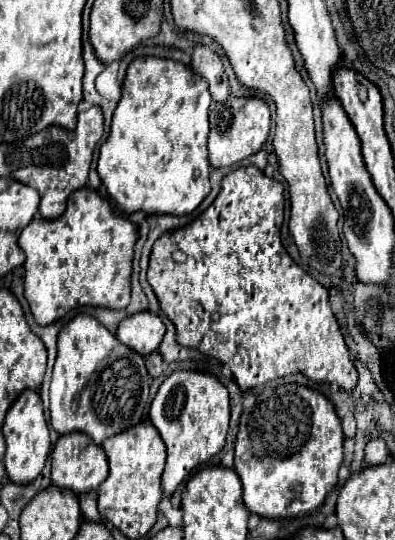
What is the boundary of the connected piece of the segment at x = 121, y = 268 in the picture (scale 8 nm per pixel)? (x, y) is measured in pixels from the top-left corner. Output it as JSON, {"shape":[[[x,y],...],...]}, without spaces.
{"shape":[[[80,188],[68,196],[66,212],[54,220],[34,218],[20,234],[20,248],[26,254],[24,262],[24,296],[30,304],[36,324],[48,326],[76,306],[102,306],[124,310],[130,304],[130,274],[134,244],[138,238],[136,226],[128,216],[118,214],[106,198],[92,188]]]}

